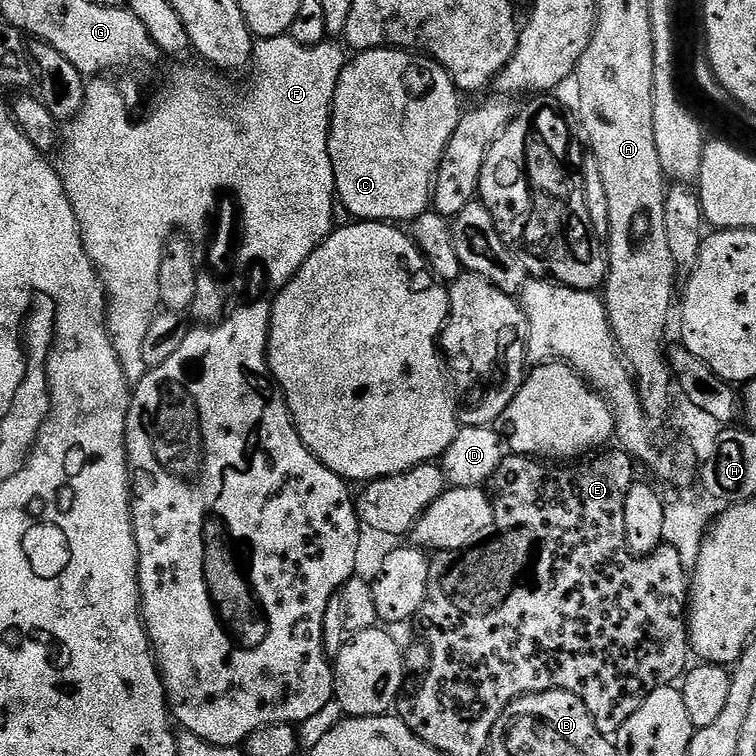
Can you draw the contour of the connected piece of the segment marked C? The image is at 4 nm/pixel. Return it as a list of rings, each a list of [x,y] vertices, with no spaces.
[[[369,48],[355,53],[356,56],[347,61],[338,78],[338,86],[334,90],[334,102],[332,103],[332,125],[328,128],[328,149],[330,150],[330,162],[334,166],[334,182],[336,183],[336,194],[342,208],[349,212],[349,217],[361,220],[378,220],[381,222],[411,222],[417,220],[423,212],[429,211],[434,200],[434,181],[436,171],[442,160],[442,154],[454,138],[454,130],[458,130],[458,122],[462,115],[460,108],[461,93],[456,83],[446,74],[442,65],[435,60],[414,52],[398,48]]]

